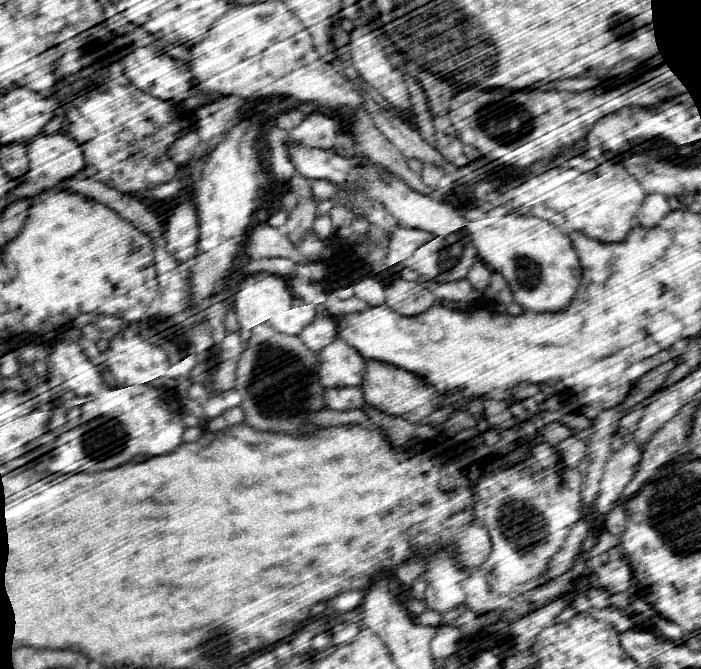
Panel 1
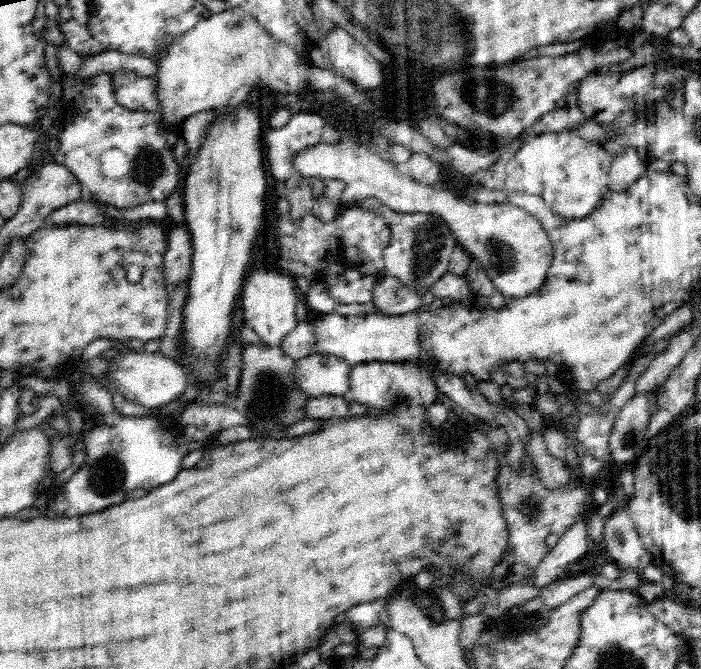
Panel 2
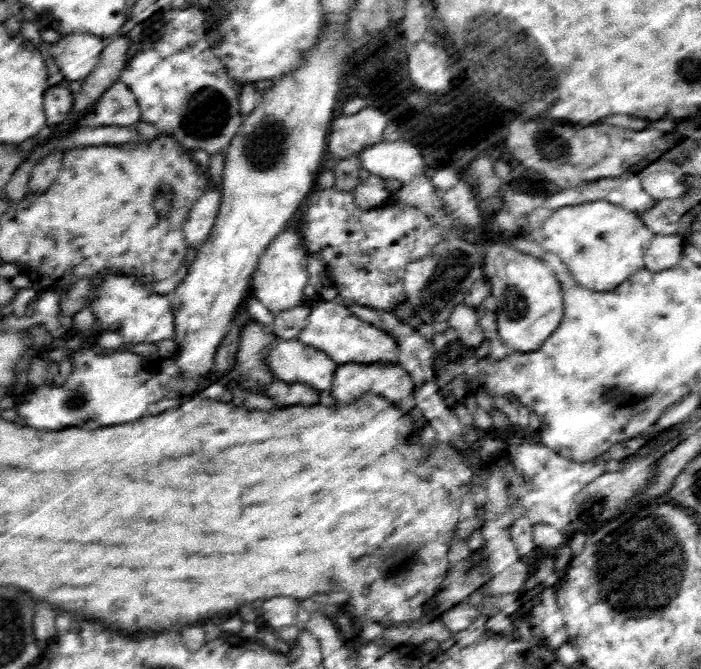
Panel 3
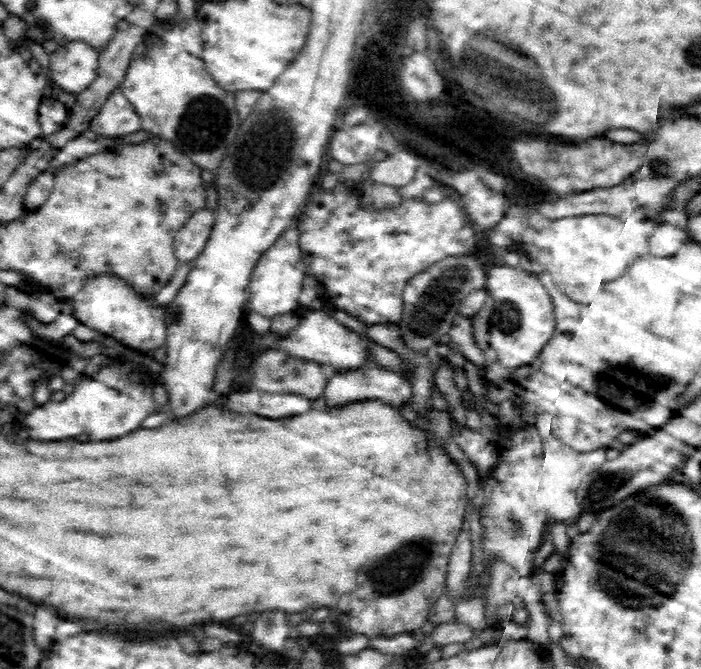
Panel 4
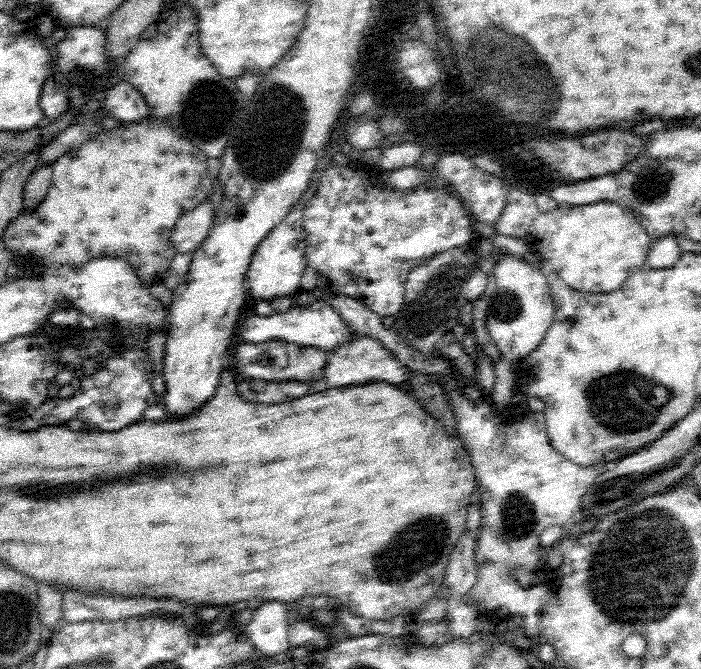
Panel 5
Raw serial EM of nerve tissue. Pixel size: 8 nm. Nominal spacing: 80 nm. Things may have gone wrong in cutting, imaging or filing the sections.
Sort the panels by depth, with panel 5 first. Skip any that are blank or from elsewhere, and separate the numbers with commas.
5, 4, 3, 2, 1

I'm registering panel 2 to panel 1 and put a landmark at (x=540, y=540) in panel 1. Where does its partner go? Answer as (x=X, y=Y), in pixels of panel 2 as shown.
(x=553, y=521)

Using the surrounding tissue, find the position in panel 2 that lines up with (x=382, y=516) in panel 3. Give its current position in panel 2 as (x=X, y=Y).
(x=434, y=499)

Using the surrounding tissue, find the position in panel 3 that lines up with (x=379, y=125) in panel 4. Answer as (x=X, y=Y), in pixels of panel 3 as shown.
(x=382, y=113)

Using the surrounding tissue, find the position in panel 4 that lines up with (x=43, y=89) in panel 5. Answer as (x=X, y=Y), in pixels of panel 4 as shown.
(x=40, y=101)

